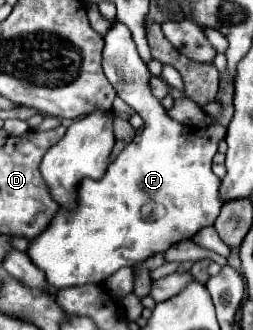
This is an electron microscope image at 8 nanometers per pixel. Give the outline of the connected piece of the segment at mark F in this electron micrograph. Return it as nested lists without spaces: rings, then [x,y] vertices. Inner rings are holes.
[[[114,23],[114,27],[104,37],[106,47],[102,55],[102,67],[116,89],[118,97],[122,97],[142,119],[144,125],[136,131],[136,137],[130,145],[118,155],[116,161],[110,163],[106,175],[98,181],[82,179],[76,187],[76,207],[60,207],[48,227],[30,241],[28,257],[30,261],[44,271],[46,283],[52,289],[64,289],[86,283],[104,283],[112,273],[122,267],[132,267],[154,253],[164,253],[168,247],[182,239],[190,239],[204,227],[213,226],[222,209],[220,199],[221,180],[212,171],[212,160],[218,143],[226,137],[226,127],[210,125],[206,129],[194,129],[182,125],[166,113],[162,103],[150,91],[150,71],[142,57],[136,51],[132,35],[124,23]]]

